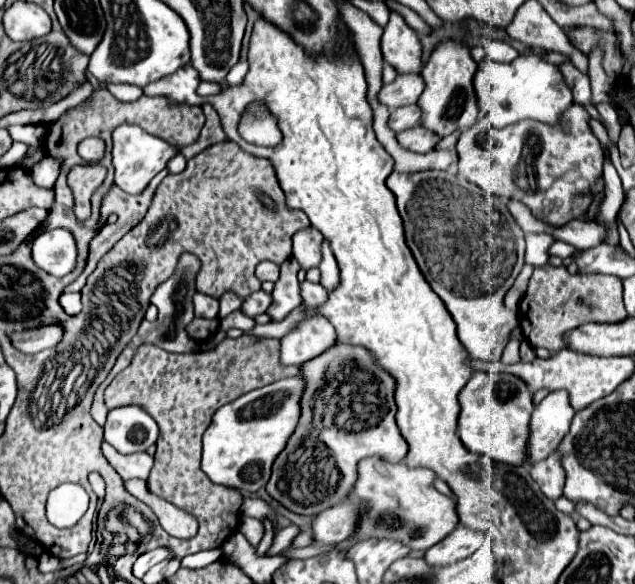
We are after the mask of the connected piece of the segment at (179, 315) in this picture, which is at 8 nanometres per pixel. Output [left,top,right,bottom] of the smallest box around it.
[92,253,200,427]

